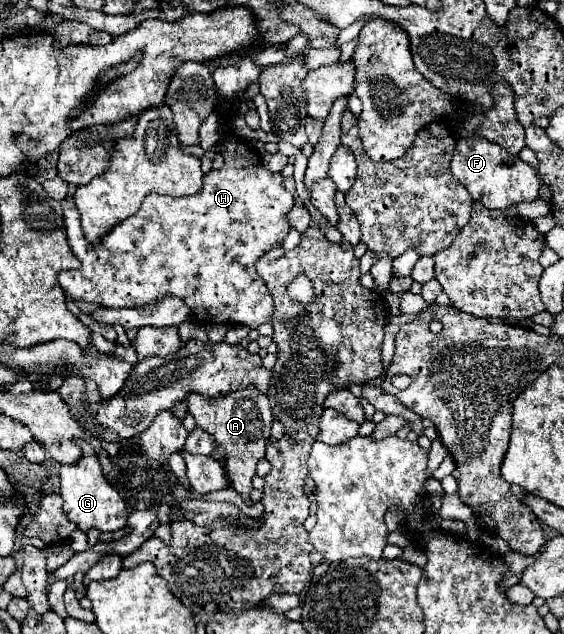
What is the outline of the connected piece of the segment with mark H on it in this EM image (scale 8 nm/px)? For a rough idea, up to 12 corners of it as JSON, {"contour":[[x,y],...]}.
{"contour":[[237,135],[203,191],[149,195],[63,291],[103,307],[177,295],[203,323],[273,317],[255,261],[295,205]]}

